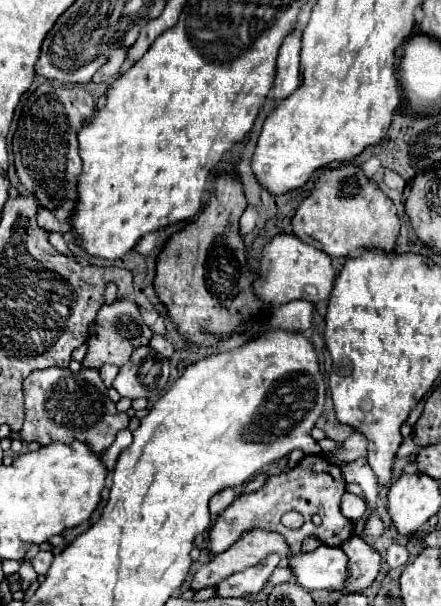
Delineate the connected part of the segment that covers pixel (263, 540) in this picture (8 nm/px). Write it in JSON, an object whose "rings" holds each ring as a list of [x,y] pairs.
{"rings":[[[269,530],[245,532],[243,538],[239,538],[229,550],[217,554],[211,562],[203,564],[197,570],[193,578],[193,588],[201,590],[205,586],[215,586],[235,572],[257,566],[269,554],[279,554],[281,560],[289,560],[293,552],[281,534]]]}

